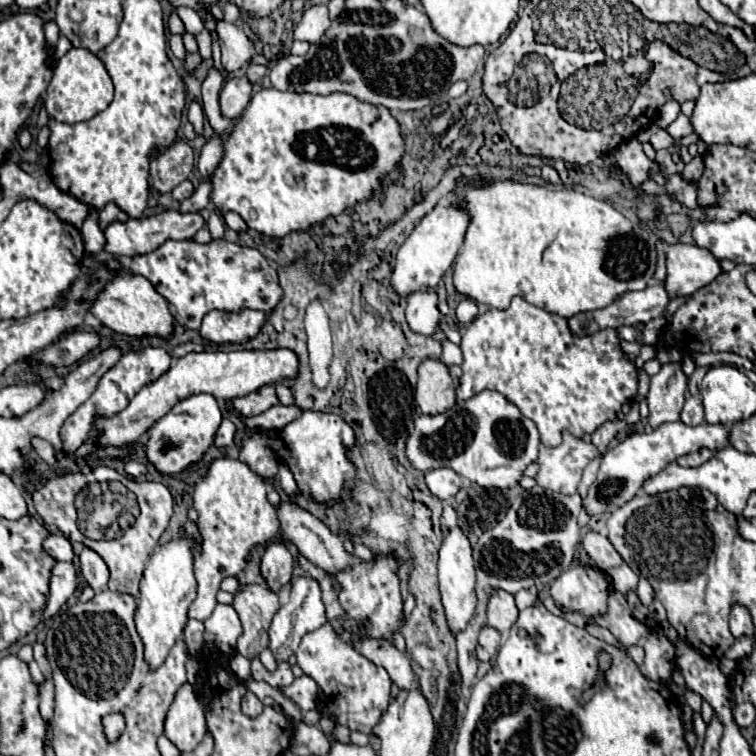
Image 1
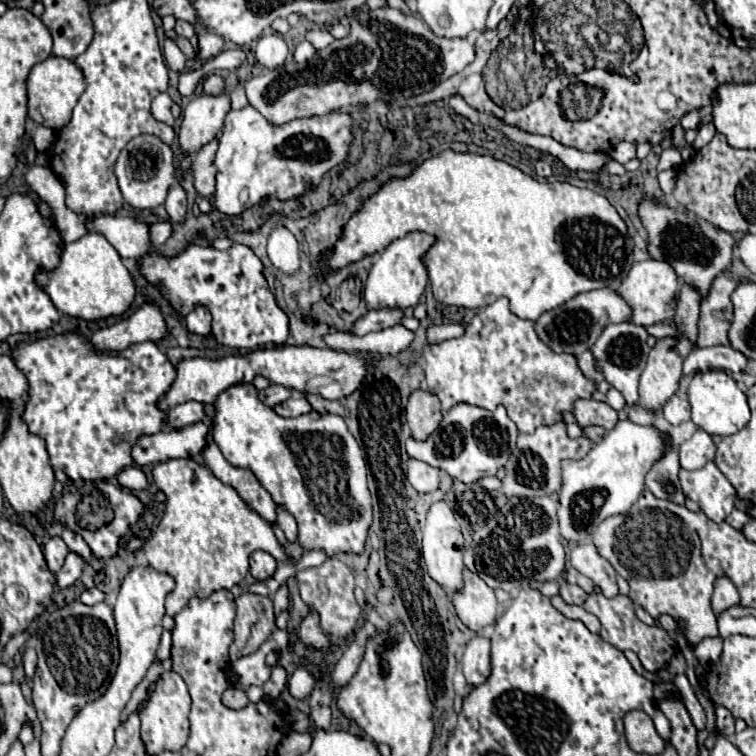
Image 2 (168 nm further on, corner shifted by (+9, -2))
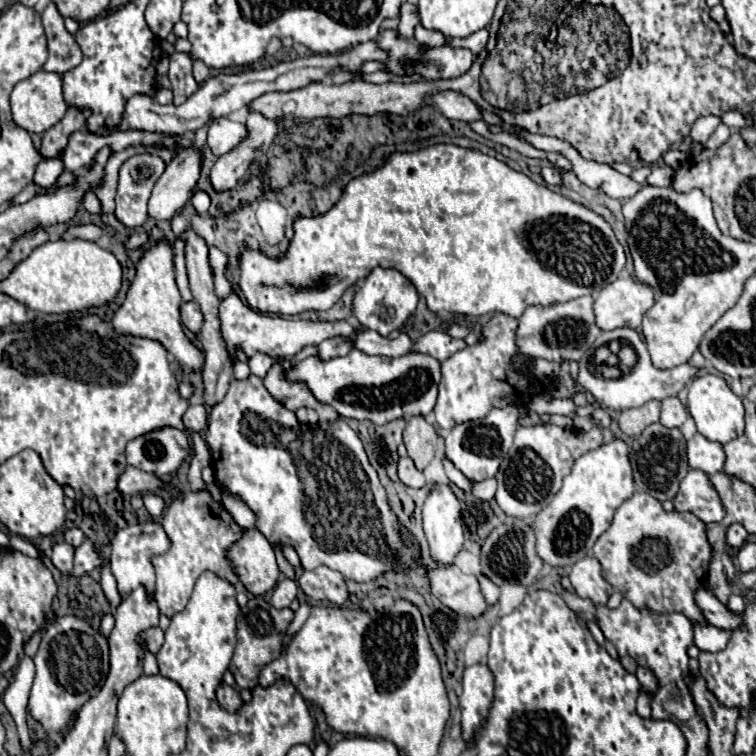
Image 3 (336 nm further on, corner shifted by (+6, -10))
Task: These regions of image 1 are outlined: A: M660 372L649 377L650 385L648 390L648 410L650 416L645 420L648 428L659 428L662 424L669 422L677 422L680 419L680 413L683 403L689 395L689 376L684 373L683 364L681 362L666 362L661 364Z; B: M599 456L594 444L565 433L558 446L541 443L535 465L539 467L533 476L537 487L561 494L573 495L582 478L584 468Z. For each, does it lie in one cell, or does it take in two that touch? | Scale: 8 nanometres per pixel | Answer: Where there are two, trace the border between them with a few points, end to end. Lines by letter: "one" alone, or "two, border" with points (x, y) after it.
A: one
B: one

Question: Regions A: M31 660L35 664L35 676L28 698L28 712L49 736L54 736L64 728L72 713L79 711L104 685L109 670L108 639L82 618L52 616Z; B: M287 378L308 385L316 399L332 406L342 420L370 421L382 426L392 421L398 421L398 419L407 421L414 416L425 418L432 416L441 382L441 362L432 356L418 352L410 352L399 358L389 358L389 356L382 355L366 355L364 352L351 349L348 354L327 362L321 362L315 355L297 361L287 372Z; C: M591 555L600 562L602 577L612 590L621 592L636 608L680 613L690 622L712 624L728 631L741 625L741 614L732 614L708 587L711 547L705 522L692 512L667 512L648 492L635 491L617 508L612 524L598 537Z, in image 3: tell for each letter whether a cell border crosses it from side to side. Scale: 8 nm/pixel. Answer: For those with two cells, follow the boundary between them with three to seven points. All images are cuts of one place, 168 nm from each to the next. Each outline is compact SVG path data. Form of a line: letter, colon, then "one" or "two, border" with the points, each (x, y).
A: one
B: one
C: two, border (707, 586), (699, 587), (692, 594), (692, 598), (706, 622)

